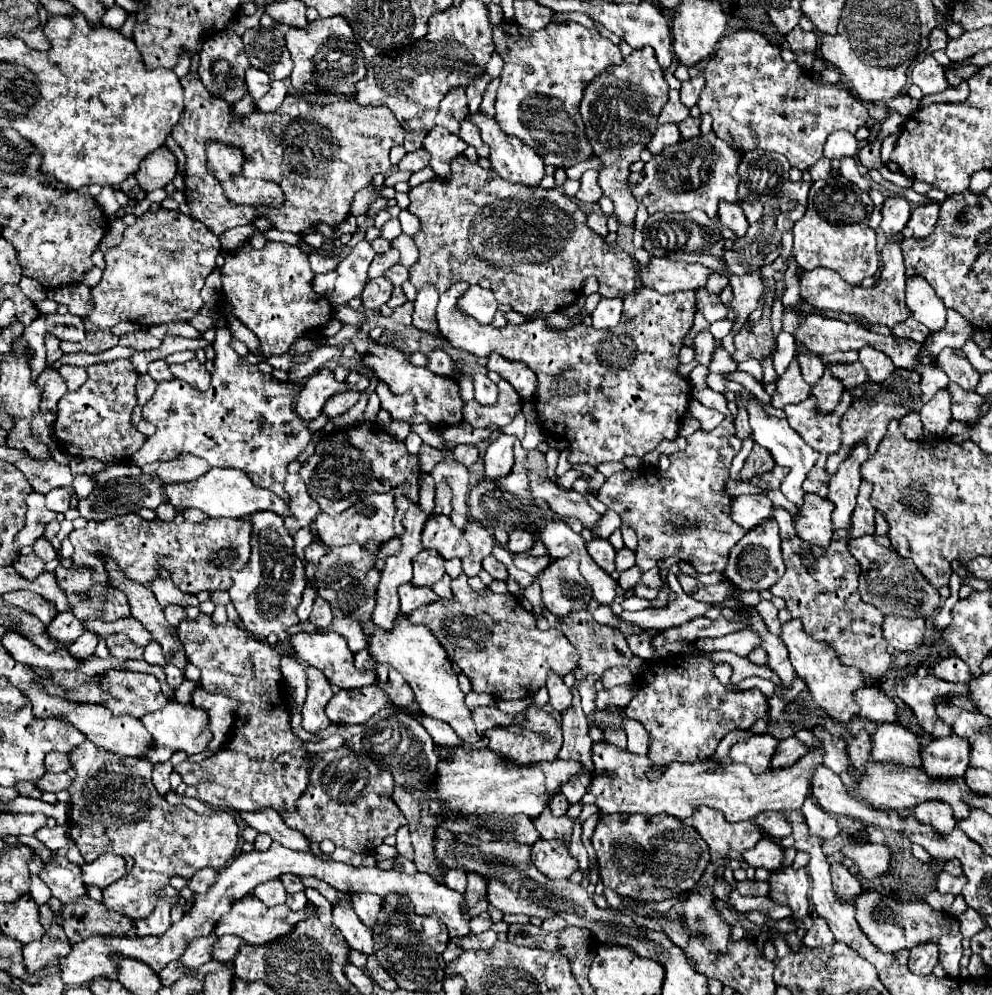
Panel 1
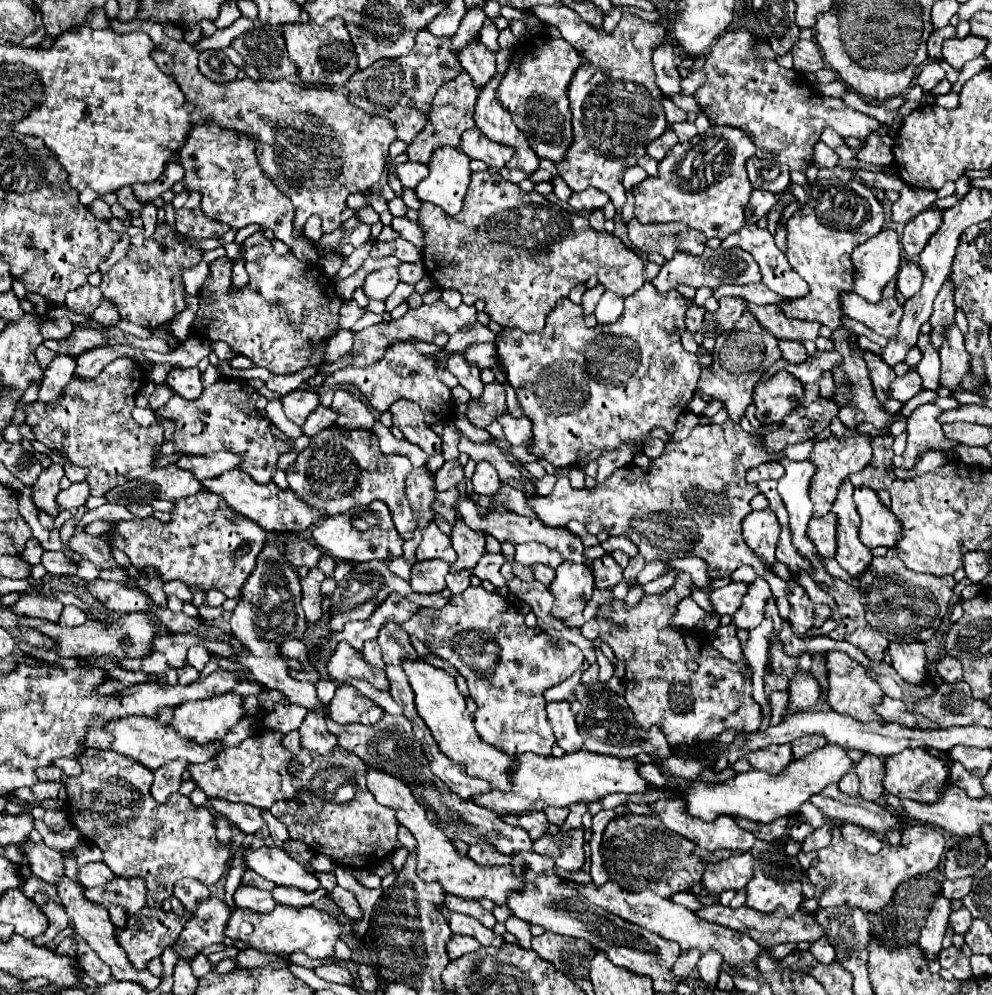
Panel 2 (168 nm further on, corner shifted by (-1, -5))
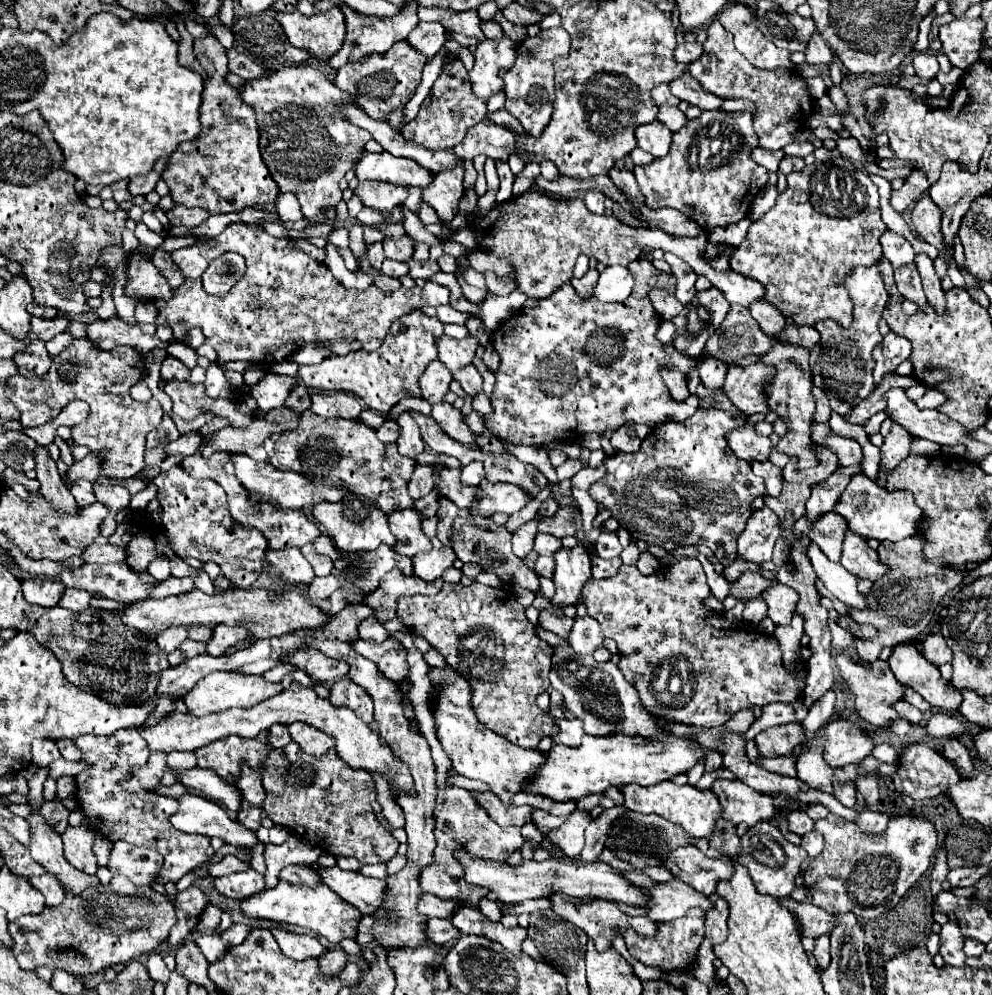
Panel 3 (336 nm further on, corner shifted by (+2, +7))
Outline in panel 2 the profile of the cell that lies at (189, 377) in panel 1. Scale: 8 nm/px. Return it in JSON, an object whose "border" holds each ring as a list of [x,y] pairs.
{"border":[[[172,368],[168,374],[168,384],[170,388],[186,398],[186,400],[196,400],[202,394],[202,382],[200,382],[200,370],[198,368]]]}

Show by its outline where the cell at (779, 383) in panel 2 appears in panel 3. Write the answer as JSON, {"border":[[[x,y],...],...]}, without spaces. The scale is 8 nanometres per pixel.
{"border":[[[757,362],[755,366],[729,366],[723,390],[743,414],[767,414],[767,386],[775,374],[777,368],[765,362]]]}

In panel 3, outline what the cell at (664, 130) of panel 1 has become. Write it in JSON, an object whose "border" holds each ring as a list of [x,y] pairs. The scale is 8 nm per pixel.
{"border":[[[651,122],[651,124],[643,124],[635,130],[637,136],[637,146],[649,154],[653,154],[655,158],[665,156],[669,152],[669,144],[671,144],[671,130],[667,126],[663,126],[661,122]]]}

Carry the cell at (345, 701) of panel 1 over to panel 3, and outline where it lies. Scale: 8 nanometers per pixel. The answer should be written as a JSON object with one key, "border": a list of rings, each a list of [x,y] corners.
{"border":[[[341,678],[331,686],[329,702],[333,706],[345,706],[353,710],[365,724],[373,722],[373,702],[369,694],[349,678]]]}

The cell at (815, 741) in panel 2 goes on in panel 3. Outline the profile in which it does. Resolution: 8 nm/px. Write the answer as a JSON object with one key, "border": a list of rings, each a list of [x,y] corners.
{"border":[[[829,690],[819,700],[813,702],[813,706],[809,708],[809,714],[801,722],[801,726],[805,728],[807,734],[813,734],[815,730],[819,730],[823,726],[823,722],[827,722],[833,716],[833,710],[835,710],[835,692]]]}

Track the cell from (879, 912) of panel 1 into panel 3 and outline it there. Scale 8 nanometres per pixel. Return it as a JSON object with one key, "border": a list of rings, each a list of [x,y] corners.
{"border":[[[947,922],[941,930],[941,948],[939,948],[939,954],[943,956],[945,964],[951,964],[951,966],[965,966],[965,952],[963,952],[963,934],[959,930],[957,924],[951,924]]]}

